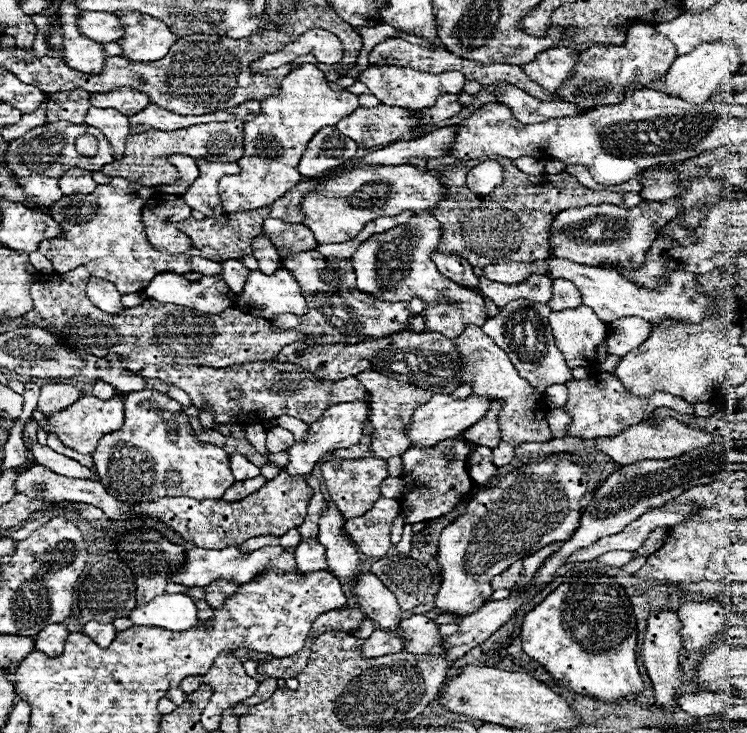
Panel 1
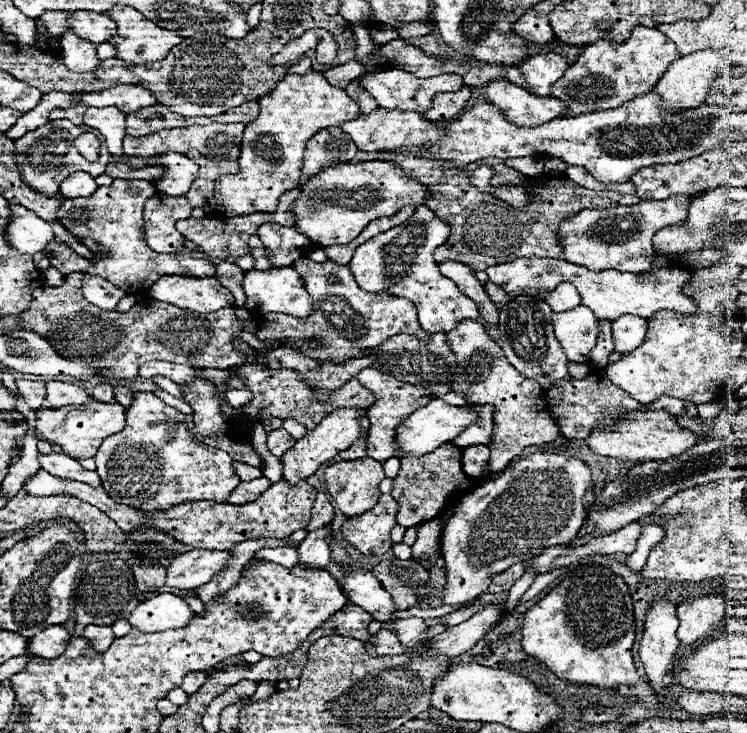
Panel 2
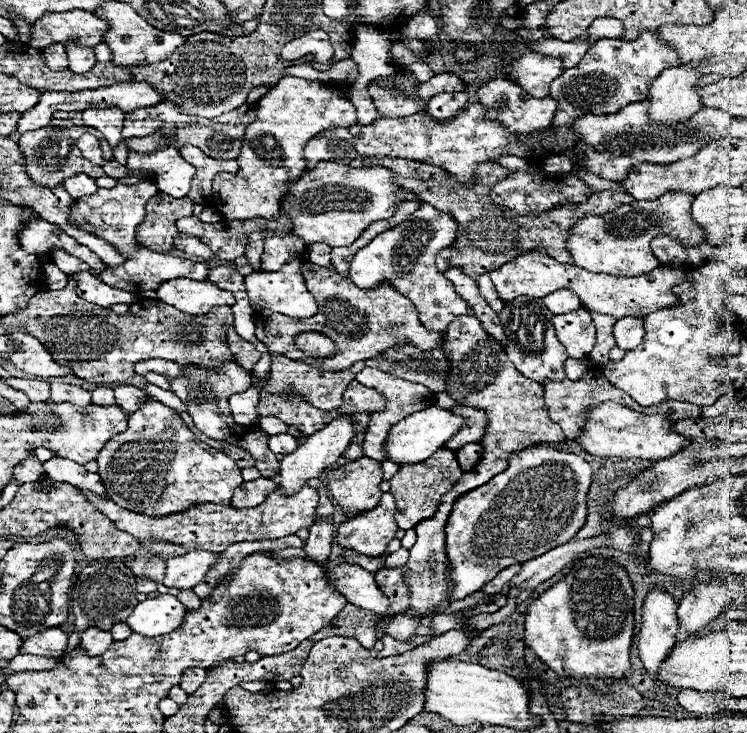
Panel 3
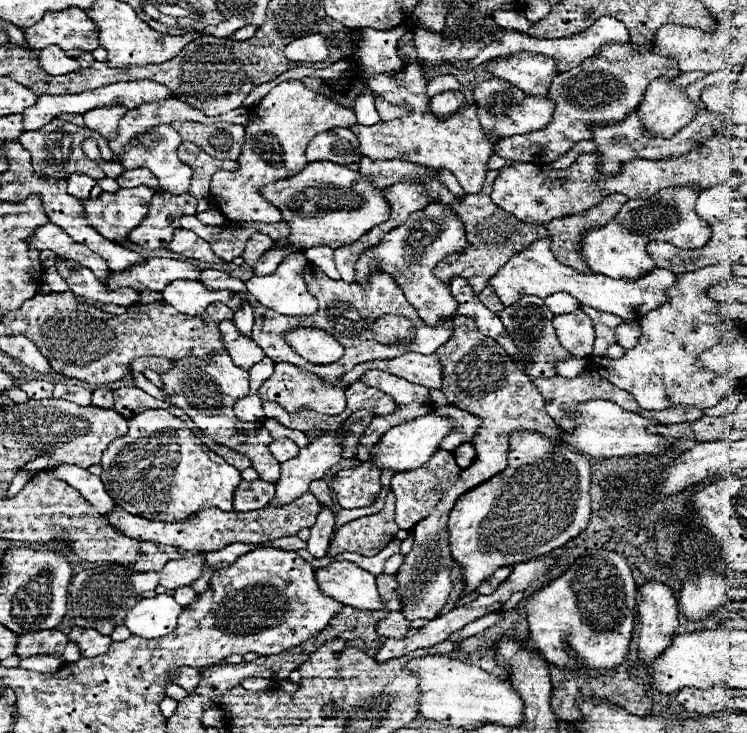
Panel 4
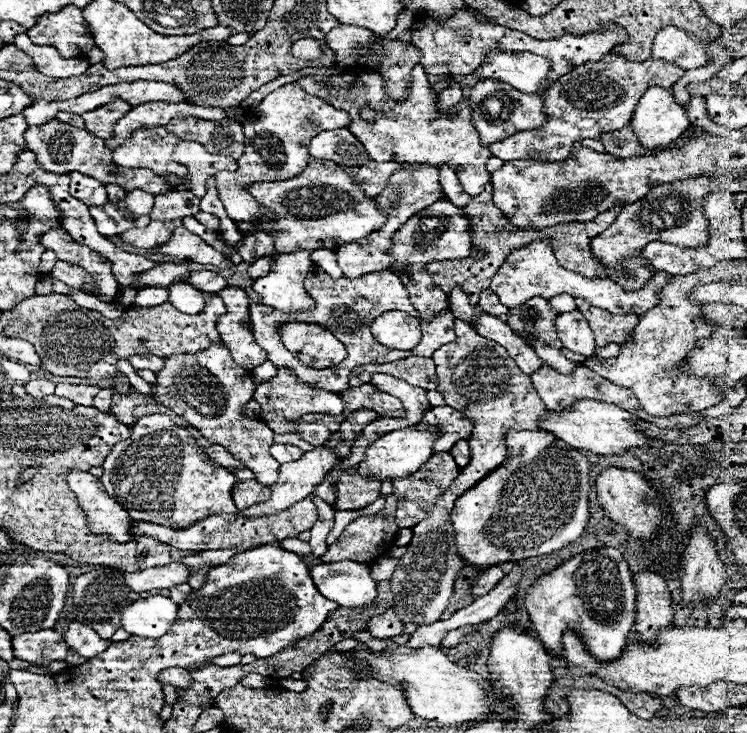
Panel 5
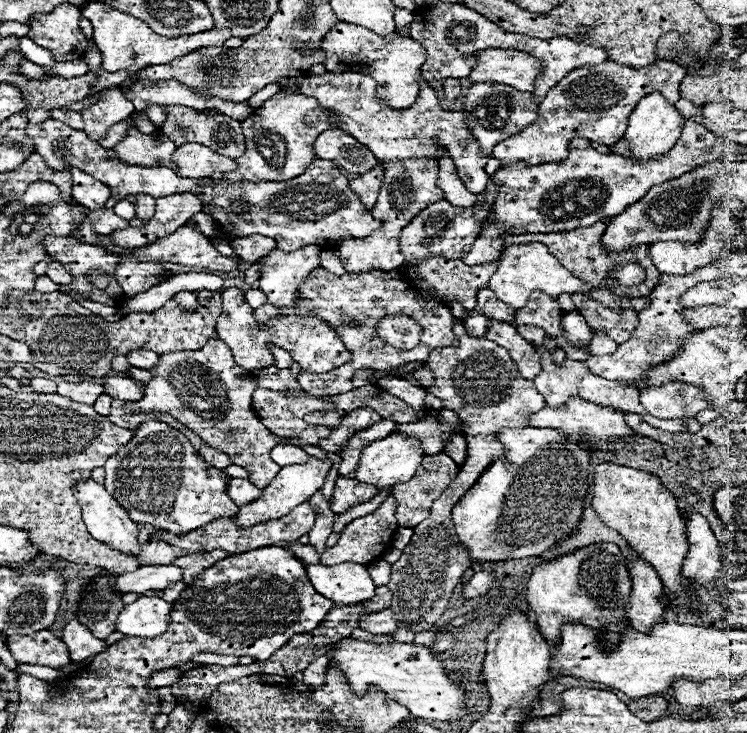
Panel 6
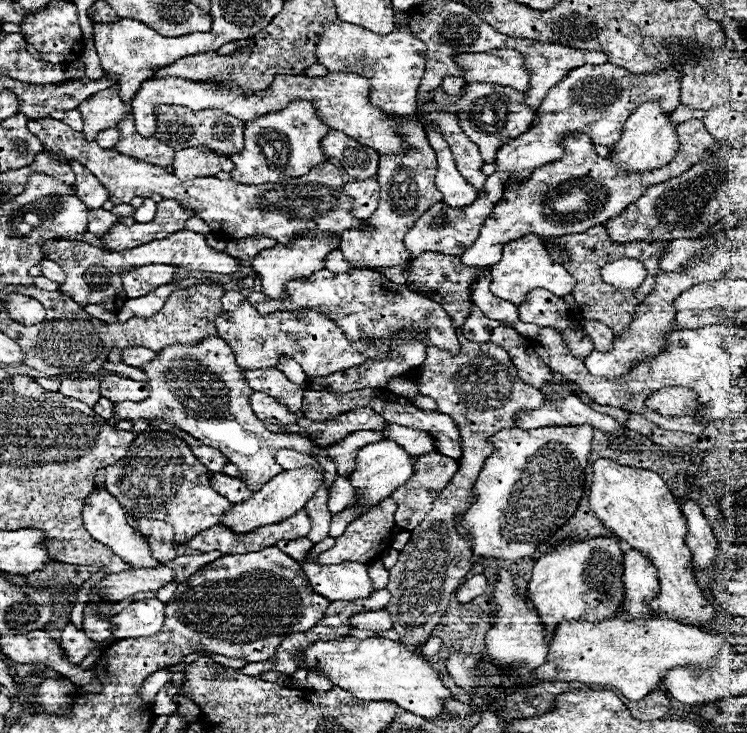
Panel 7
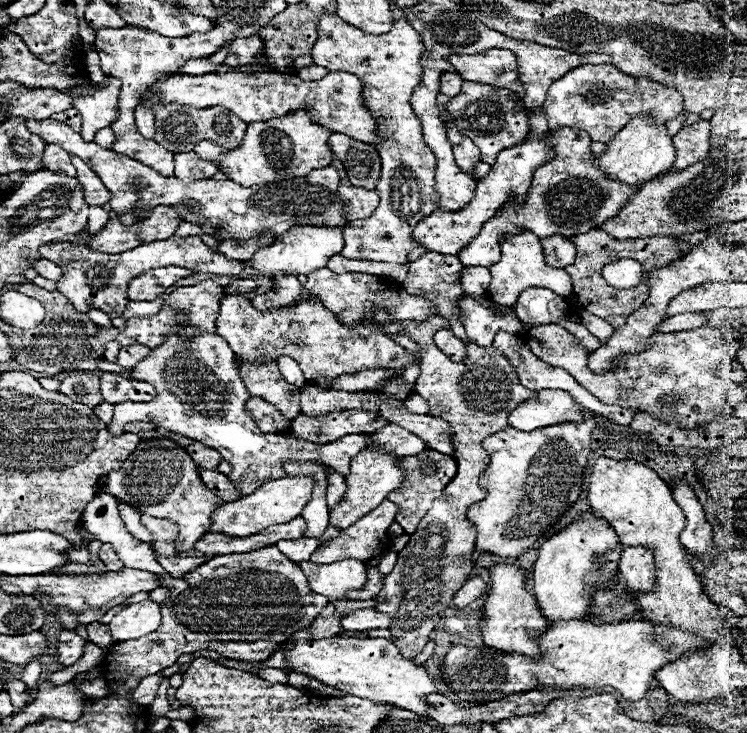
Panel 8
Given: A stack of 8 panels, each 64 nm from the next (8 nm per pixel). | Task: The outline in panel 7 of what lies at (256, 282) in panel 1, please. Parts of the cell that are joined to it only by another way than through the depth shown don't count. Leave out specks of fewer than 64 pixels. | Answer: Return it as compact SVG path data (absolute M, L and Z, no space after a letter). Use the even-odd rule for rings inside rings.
M300 238L300 242L294 242L292 246L274 246L264 250L264 254L252 260L252 268L262 282L262 292L272 300L284 300L286 284L290 280L304 280L308 278L308 274L322 270L326 254L336 250L338 246L340 246L340 238Z

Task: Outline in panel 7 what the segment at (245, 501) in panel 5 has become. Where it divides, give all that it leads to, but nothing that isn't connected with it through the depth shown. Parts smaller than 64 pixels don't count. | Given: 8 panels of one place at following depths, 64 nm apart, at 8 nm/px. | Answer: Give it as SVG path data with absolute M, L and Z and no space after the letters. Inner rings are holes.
M212 474L212 484L214 484L216 490L220 490L232 504L244 502L244 500L248 500L248 496L254 494L252 490L248 490L248 486L246 486L240 478L230 478L230 476L226 476L226 474Z

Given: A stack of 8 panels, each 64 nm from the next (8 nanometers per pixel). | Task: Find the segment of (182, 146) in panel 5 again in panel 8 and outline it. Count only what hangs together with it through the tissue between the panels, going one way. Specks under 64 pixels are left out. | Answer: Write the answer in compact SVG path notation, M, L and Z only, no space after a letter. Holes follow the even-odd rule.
M196 152L176 154L174 176L184 182L192 182L192 178L212 178L216 172L220 172L218 164L202 160Z

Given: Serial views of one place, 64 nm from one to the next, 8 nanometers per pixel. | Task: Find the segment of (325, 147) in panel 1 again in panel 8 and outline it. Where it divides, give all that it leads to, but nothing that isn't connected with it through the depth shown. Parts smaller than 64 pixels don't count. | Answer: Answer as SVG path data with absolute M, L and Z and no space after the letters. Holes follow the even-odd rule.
M332 132L328 146L334 156L344 164L344 170L354 186L364 186L374 190L380 174L380 156L374 146L352 140L346 134Z

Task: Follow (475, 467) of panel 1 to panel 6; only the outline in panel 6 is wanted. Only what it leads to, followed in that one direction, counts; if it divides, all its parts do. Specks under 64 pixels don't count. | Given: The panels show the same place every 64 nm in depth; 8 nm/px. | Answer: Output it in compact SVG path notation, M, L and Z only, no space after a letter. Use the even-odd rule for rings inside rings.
M454 434L452 442L448 442L446 450L444 450L456 464L464 464L466 460L466 440L462 434Z

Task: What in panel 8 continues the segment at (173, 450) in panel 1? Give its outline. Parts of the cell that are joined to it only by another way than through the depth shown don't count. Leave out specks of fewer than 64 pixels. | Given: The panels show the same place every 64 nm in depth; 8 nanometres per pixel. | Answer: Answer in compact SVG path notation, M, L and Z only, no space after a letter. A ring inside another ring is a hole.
M150 438L140 440L136 450L124 460L120 470L108 474L108 494L116 496L120 502L130 504L140 514L150 514L154 518L166 518L178 524L176 550L192 550L192 542L200 538L212 526L212 514L224 502L204 486L200 478L200 468L194 464L192 456L180 448L170 438Z

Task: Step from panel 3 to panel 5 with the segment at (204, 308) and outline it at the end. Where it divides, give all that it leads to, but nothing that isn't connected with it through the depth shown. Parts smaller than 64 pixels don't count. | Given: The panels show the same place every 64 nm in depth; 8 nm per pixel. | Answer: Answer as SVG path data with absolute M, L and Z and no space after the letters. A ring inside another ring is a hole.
M176 282L168 288L168 302L184 314L198 314L205 303L205 293L186 282ZM230 286L220 290L218 296L228 308L228 314L224 314L224 318L220 318L218 322L218 332L234 362L246 370L252 370L254 366L266 362L268 356L256 344L256 340L252 338L252 330L246 326L246 322L250 322L246 292L242 288Z

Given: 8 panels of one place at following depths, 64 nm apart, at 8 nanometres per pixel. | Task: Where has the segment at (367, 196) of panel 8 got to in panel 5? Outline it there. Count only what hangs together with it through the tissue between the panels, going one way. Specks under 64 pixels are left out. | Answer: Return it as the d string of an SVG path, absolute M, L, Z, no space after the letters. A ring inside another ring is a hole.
M368 160L358 168L356 182L362 186L362 190L366 194L376 196L380 190L384 190L388 178L394 172L404 170L404 166L406 166L406 162L374 162L374 160Z

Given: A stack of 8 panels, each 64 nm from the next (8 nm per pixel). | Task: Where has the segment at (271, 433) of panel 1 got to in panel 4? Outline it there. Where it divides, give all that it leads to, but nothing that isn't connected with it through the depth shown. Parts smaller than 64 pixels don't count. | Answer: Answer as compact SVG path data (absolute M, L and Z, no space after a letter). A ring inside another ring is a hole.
M290 438L272 440L272 442L268 444L268 448L270 448L270 452L274 454L274 458L276 458L278 462L284 462L284 460L288 460L288 458L294 458L294 456L298 454L298 450L300 450Z

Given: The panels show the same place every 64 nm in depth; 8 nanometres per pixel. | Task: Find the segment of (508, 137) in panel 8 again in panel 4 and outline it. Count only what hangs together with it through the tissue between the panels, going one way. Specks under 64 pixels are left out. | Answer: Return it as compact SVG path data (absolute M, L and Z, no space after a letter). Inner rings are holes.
M490 78L486 82L480 82L474 88L474 102L478 106L478 118L482 128L488 134L498 134L498 136L516 136L516 134L528 134L534 130L542 130L550 124L552 114L554 114L554 102L548 98L532 98L512 86L510 82Z

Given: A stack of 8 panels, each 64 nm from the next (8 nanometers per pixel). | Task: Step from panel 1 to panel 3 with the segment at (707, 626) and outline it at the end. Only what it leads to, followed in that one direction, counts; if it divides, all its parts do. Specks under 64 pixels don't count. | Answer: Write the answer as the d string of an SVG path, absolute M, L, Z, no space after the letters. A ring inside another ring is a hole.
M720 582L696 584L678 604L678 640L694 638L704 626L714 622L728 608L730 598L726 592L726 586Z

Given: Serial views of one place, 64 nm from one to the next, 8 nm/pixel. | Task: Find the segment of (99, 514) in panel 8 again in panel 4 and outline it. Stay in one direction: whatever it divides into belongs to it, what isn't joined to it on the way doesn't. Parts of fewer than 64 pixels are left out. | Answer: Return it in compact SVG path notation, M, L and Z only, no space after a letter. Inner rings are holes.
M58 464L52 468L54 476L58 480L68 482L72 488L76 488L92 506L96 506L98 514L108 514L108 510L112 510L112 506L116 506L112 502L112 498L108 496L108 492L104 490L104 484L100 482L98 476L90 474L86 468L74 466L74 464Z

